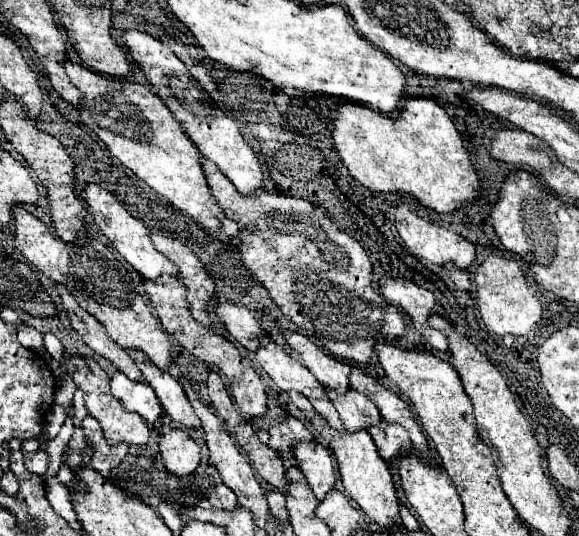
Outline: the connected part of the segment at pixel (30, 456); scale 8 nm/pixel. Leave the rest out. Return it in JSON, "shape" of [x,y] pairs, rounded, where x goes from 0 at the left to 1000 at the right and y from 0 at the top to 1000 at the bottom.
{"shape":[[[67,838],[60,845],[47,845],[43,868],[47,868],[47,875],[54,875],[64,886],[78,886],[85,875],[85,849],[74,838]]]}

